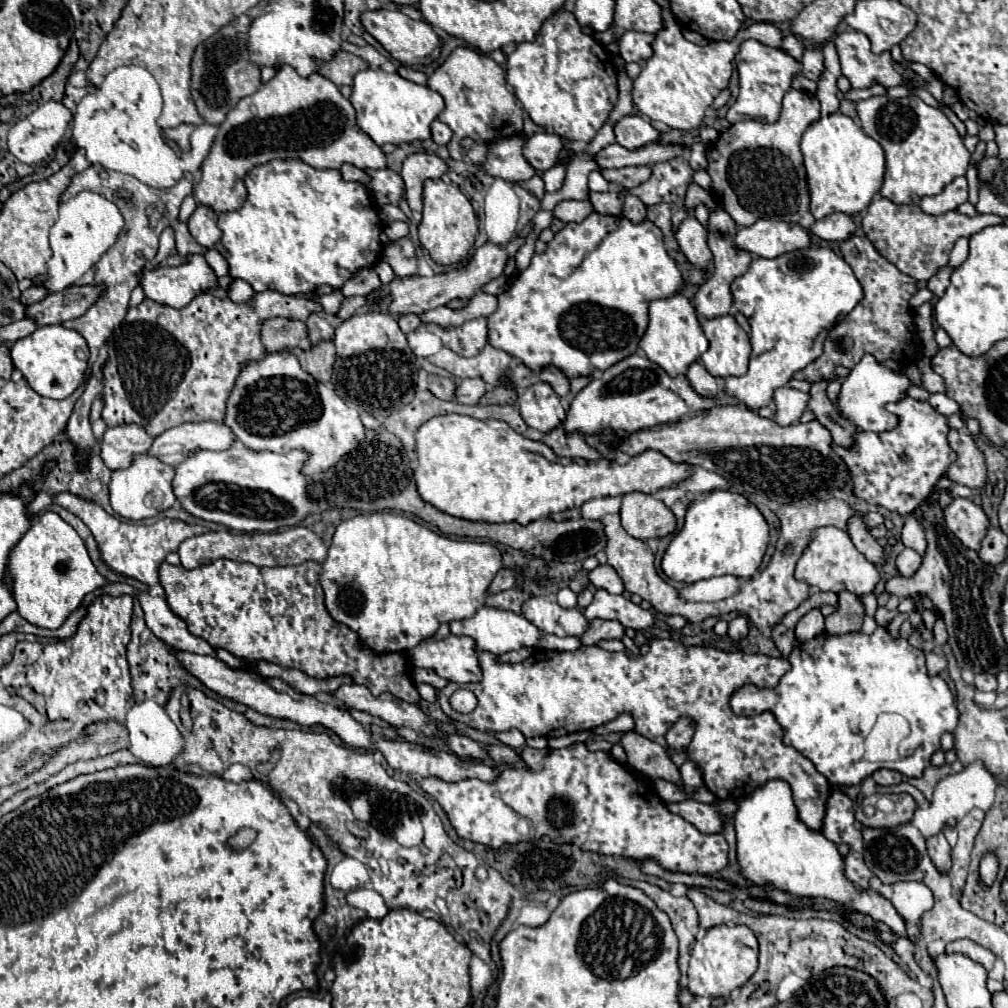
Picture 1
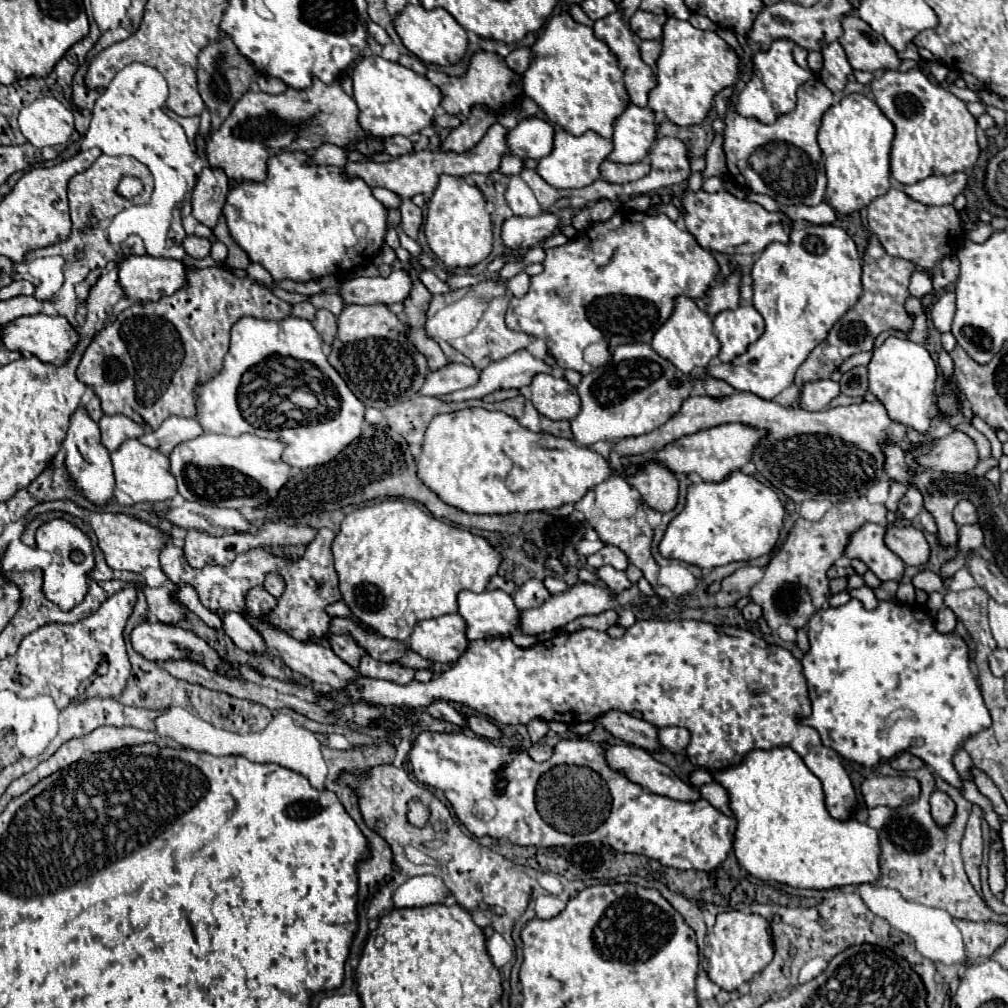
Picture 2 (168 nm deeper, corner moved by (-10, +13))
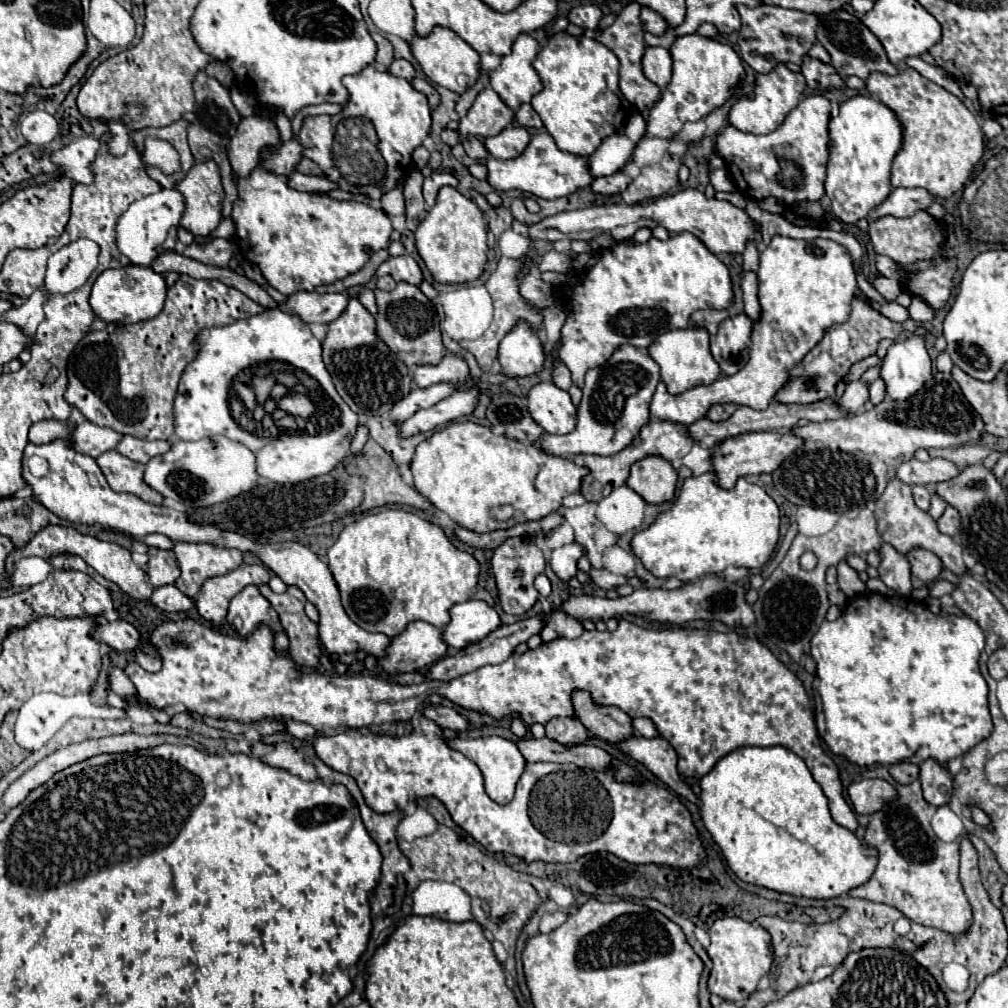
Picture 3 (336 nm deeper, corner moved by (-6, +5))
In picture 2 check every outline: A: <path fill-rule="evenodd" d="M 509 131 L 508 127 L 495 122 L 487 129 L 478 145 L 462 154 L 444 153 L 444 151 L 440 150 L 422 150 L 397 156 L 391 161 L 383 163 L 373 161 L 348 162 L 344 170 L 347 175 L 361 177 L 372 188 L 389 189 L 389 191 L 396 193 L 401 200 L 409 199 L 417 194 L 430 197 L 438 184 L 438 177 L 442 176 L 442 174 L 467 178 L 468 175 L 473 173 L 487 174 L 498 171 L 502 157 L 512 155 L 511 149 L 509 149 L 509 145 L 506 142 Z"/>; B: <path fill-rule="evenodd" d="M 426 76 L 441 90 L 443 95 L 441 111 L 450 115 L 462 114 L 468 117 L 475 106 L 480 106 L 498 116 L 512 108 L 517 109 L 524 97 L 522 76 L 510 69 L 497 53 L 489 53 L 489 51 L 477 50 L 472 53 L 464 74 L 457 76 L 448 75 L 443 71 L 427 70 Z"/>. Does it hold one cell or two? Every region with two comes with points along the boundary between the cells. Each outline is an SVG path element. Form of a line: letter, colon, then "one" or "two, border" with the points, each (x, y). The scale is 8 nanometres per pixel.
A: one
B: one

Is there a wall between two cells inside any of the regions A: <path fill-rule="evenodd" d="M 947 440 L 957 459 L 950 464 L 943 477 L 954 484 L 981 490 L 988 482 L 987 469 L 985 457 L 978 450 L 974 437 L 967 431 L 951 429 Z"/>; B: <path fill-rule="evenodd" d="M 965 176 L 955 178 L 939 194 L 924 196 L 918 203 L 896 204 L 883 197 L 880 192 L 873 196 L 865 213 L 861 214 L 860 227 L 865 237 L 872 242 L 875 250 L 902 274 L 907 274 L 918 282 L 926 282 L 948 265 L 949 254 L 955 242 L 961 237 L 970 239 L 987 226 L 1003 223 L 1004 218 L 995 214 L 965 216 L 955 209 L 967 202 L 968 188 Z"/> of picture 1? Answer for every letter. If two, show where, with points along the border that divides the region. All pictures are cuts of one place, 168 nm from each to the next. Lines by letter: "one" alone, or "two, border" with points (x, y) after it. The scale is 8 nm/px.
A: one
B: two, border (918, 203), (926, 213), (933, 215), (954, 210)

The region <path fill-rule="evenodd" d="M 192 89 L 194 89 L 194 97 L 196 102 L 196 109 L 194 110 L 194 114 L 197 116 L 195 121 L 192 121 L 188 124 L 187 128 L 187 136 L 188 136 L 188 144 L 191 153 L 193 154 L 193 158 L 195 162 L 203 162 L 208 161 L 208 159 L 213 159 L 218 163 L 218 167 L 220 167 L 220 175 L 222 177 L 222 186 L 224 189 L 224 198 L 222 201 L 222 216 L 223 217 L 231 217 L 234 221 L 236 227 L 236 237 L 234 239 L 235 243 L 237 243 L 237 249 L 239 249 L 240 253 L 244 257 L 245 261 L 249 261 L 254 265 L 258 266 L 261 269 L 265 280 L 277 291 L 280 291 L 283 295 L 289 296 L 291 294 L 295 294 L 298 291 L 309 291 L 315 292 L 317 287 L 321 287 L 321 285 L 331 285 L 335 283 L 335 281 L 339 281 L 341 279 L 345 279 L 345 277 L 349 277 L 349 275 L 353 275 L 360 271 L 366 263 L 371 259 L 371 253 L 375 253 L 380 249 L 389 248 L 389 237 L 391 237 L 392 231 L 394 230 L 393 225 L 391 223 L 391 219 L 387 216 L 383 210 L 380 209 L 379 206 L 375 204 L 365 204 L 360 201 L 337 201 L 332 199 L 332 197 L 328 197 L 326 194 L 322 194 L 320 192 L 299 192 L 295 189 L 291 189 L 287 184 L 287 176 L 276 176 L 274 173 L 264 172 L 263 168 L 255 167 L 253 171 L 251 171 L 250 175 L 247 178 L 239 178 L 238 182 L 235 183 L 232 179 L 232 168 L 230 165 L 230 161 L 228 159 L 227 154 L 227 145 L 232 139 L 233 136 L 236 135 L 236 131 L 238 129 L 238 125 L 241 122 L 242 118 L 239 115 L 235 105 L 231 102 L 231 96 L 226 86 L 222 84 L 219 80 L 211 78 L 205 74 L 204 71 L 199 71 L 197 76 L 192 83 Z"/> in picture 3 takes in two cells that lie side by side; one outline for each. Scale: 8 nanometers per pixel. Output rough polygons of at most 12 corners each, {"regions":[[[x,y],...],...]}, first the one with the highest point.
{"regions":[[[197,73],[197,119],[188,124],[195,162],[218,163],[222,216],[238,196],[227,145],[242,118],[226,86]],[[258,166],[230,217],[283,295],[388,250],[375,204],[299,192]]]}

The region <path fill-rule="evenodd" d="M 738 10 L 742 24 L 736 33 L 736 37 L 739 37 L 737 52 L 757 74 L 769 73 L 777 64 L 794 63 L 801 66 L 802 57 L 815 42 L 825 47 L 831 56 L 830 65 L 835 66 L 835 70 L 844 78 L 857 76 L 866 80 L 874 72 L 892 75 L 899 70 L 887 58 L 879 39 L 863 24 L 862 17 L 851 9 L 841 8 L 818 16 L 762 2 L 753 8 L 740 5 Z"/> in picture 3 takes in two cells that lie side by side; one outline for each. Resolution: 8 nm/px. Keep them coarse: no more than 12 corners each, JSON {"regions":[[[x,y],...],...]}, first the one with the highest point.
{"regions":[[[740,5],[737,52],[757,74],[802,65],[818,15]],[[851,9],[818,16],[816,43],[844,78],[899,67]]]}

